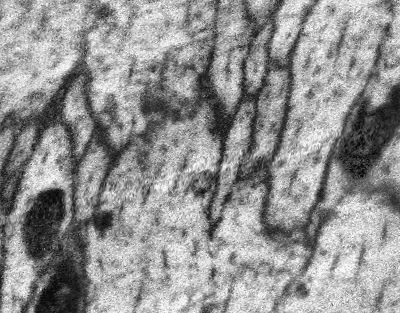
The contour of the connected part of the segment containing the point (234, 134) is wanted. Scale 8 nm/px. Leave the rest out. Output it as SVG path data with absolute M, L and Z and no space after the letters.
M243 97L235 118L225 130L220 161L220 182L216 192L216 204L212 204L212 220L220 220L222 204L226 202L232 185L239 179L244 160L252 146L253 123L256 119L256 98Z

